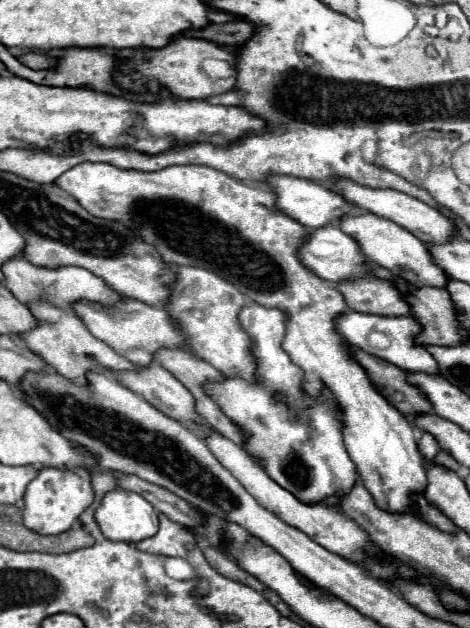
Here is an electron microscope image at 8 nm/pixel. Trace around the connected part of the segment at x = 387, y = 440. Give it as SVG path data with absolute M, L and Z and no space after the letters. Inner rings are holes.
M85 162L67 170L55 180L55 184L67 194L75 196L77 202L93 216L117 220L127 228L135 230L145 242L153 244L167 262L213 270L215 274L237 286L253 302L283 310L287 318L283 348L291 356L293 364L303 370L303 390L313 398L321 398L325 388L331 390L339 406L337 418L343 426L343 442L347 454L355 462L357 474L363 480L365 488L371 492L379 508L385 508L389 512L409 512L409 494L423 492L427 486L423 456L419 454L413 426L401 412L397 412L397 408L393 408L385 400L385 396L377 392L377 388L373 388L373 384L369 384L369 376L361 372L361 364L357 364L357 360L349 360L351 346L335 328L337 316L341 316L341 312L349 312L349 306L345 304L345 298L333 282L321 280L317 274L301 264L297 252L301 244L309 238L309 230L275 208L275 192L271 192L269 188L263 190L259 186L245 184L209 166L169 166L159 172L137 172L119 170L111 164ZM255 256L257 272L265 272L265 268L273 270L271 266L275 266L273 272L279 274L255 274Z

